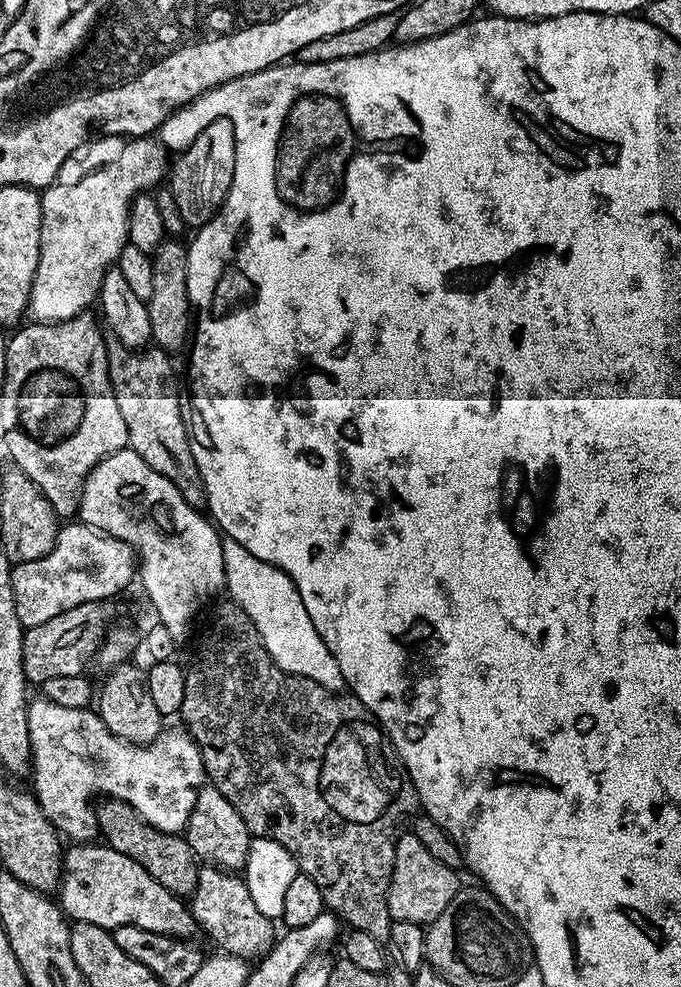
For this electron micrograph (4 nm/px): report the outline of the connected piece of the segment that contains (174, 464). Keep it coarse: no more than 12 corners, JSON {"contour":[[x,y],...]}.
{"contour":[[107,345],[128,443],[206,504],[169,353]]}

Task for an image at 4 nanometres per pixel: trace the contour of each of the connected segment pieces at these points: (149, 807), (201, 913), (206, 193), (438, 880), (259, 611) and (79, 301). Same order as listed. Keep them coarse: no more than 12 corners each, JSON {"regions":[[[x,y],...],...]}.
{"regions":[[[28,705],[36,801],[72,842],[88,799],[180,834],[206,773],[187,731],[114,735],[91,707]],[[201,867],[190,907],[227,955],[272,949],[268,920],[239,875]],[[225,116],[175,157],[170,187],[189,229],[209,224],[234,178]],[[410,830],[398,838],[388,909],[432,923],[462,883]],[[225,539],[224,583],[284,672],[341,687],[281,568]],[[159,139],[40,198],[33,321],[81,315],[170,168]]]}

